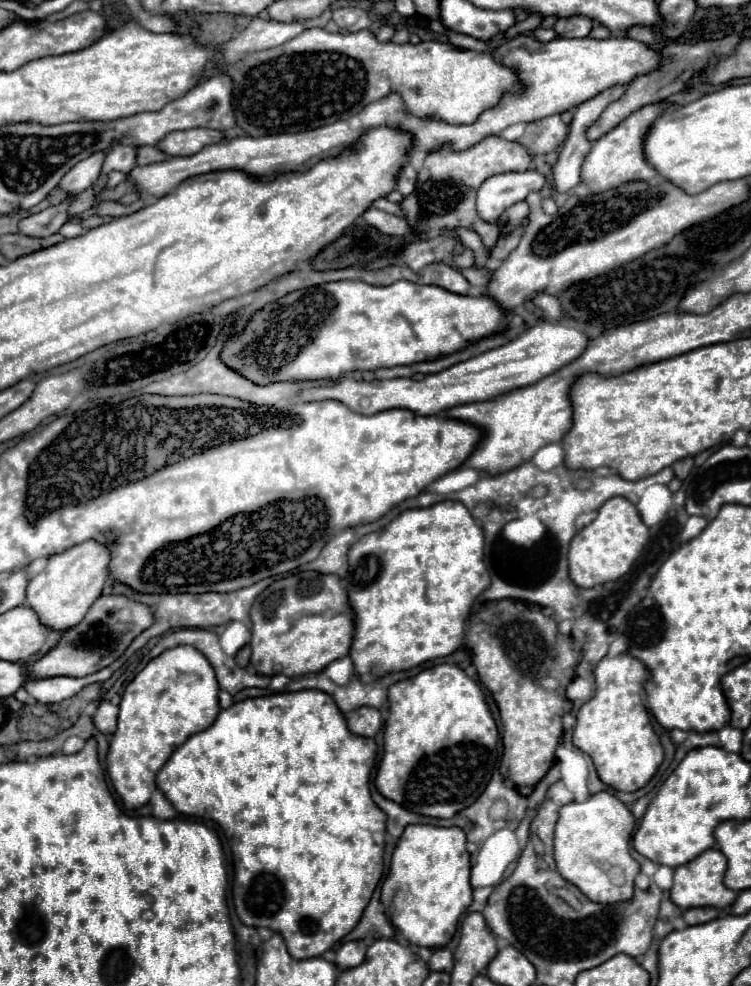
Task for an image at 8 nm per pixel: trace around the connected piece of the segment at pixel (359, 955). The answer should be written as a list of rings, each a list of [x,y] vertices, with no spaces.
[[[355,940],[355,942],[345,942],[337,948],[337,968],[339,970],[347,970],[347,968],[355,968],[365,960],[365,952],[367,952],[367,942],[365,940]]]

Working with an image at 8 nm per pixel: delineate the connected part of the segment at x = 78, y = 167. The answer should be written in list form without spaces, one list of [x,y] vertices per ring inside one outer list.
[[[109,150],[95,152],[95,154],[91,154],[89,158],[81,160],[79,164],[75,164],[75,166],[63,176],[59,188],[67,190],[69,194],[81,194],[83,190],[87,190],[87,188],[99,178],[101,164],[103,164],[107,152],[109,152]]]

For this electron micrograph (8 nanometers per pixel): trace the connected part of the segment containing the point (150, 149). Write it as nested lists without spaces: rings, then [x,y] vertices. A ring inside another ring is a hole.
[[[143,146],[143,148],[139,148],[137,150],[137,164],[139,166],[143,166],[143,164],[153,164],[153,162],[161,162],[161,160],[165,160],[167,156],[159,150],[159,148],[155,148],[155,146]]]

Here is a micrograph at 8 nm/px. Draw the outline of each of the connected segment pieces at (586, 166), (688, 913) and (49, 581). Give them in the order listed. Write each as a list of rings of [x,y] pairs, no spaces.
[[[663,102],[649,104],[647,108],[633,112],[617,128],[613,128],[603,138],[593,142],[589,154],[585,156],[585,160],[581,164],[581,182],[589,186],[591,194],[613,190],[613,188],[619,188],[619,186],[635,182],[635,180],[651,180],[657,176],[655,168],[651,168],[643,156],[643,136],[647,134],[647,128],[653,124],[653,120],[657,116],[661,116],[667,108],[669,108],[669,104],[663,104]]]
[[[689,908],[683,912],[683,920],[687,924],[703,924],[709,920],[715,920],[719,916],[717,908]]]
[[[87,540],[61,554],[49,558],[45,570],[27,584],[27,606],[37,614],[45,628],[63,632],[83,620],[89,606],[101,596],[103,584],[109,576],[109,546]]]

